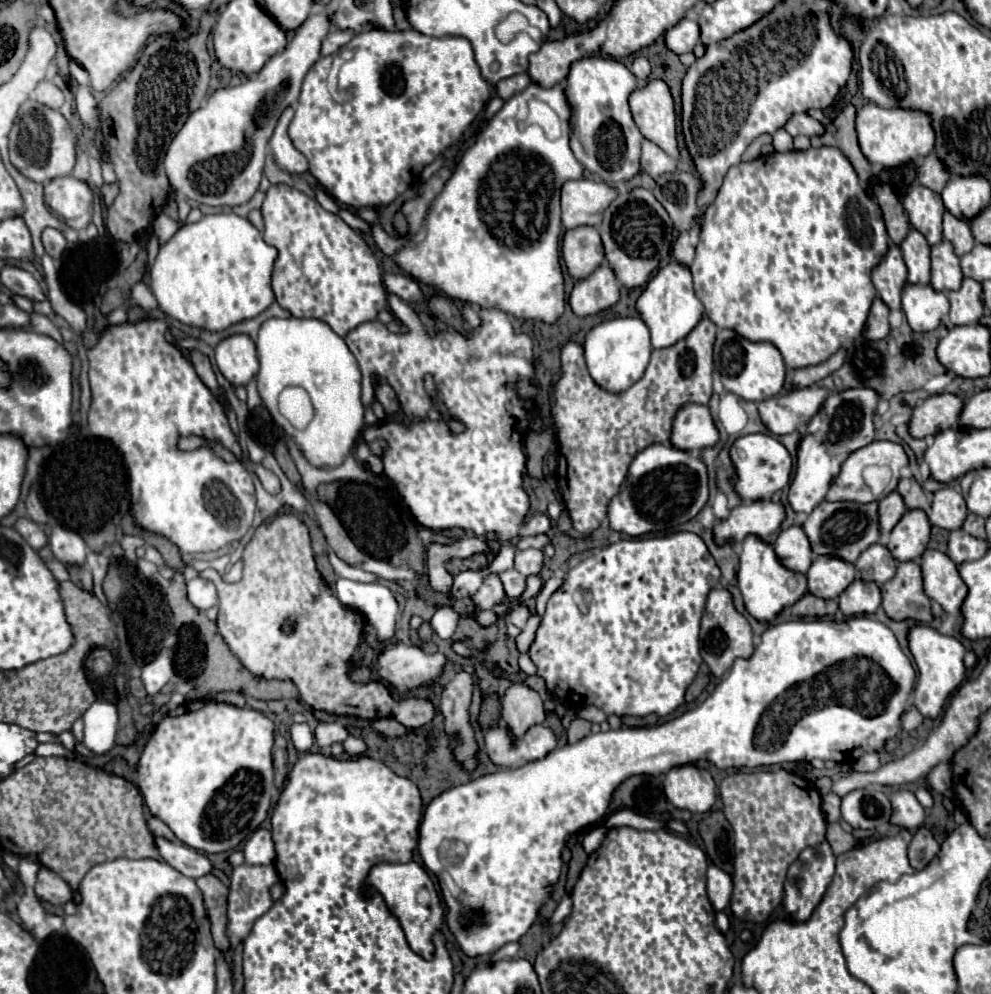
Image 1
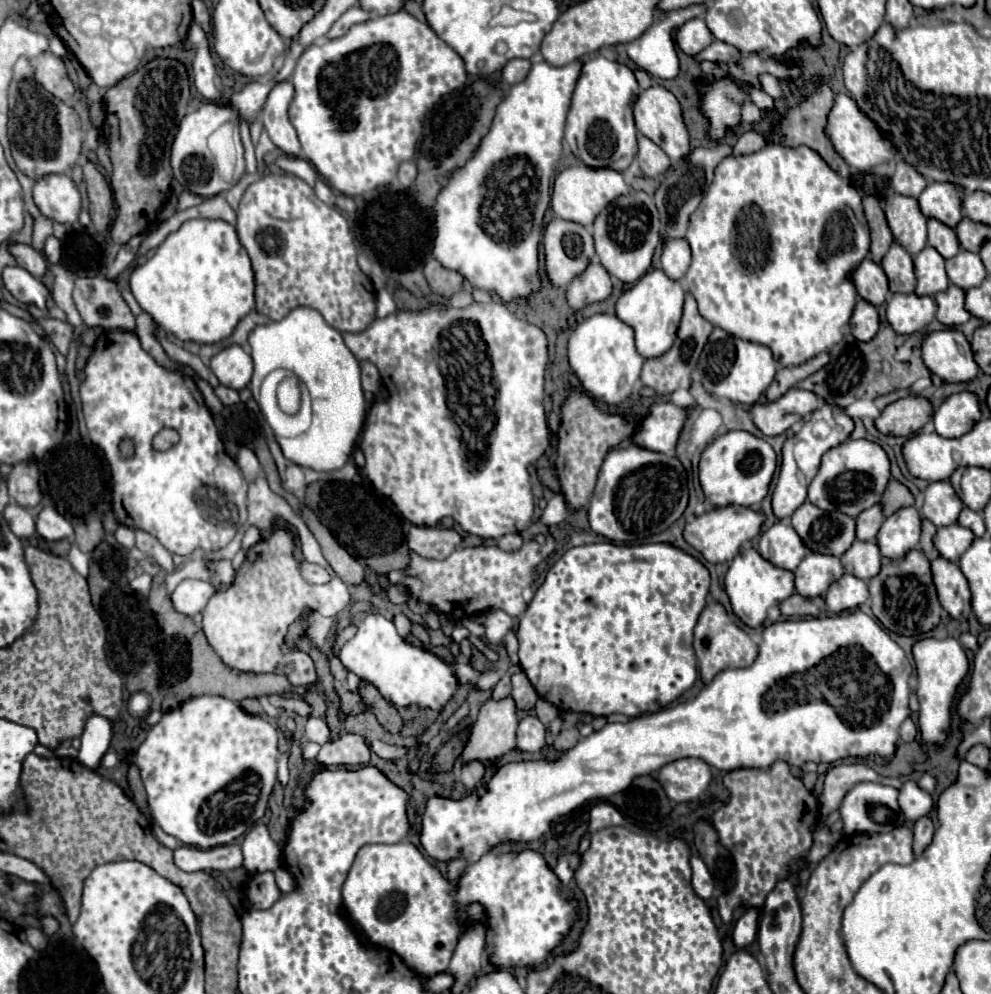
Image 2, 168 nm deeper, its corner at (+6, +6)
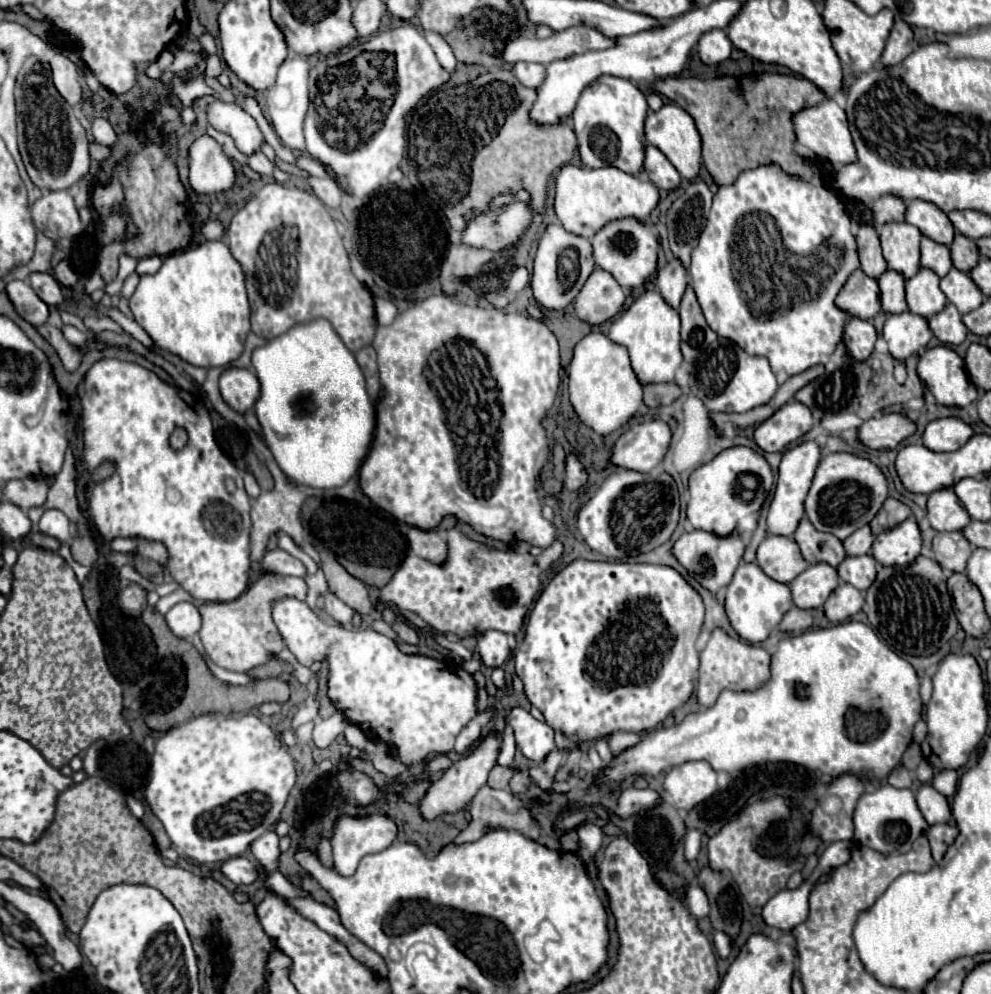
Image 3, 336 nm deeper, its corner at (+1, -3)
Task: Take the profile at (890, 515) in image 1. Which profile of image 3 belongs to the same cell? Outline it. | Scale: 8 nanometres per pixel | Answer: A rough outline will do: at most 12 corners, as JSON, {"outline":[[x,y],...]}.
{"outline":[[871,527],[849,535],[843,545],[847,555],[867,555],[873,545]]}

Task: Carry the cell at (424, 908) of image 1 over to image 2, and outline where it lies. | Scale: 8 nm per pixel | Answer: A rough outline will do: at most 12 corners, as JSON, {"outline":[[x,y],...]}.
{"outline":[[412,842],[366,844],[342,902],[372,944],[444,974],[464,912],[488,962],[534,968],[578,902],[536,850],[452,882]]}

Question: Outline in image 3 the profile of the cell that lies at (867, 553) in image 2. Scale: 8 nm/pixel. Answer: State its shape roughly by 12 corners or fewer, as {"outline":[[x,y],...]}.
{"outline":[[871,555],[845,557],[839,579],[867,591],[877,577]]}

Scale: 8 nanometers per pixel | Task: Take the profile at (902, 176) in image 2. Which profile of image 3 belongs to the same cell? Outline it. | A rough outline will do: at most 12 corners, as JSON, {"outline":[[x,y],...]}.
{"outline":[[883,195],[875,201],[875,221],[905,219],[905,199]]}

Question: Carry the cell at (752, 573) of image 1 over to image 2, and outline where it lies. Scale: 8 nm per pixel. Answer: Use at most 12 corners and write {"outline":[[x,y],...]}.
{"outline":[[750,544],[732,560],[724,590],[750,628],[794,592],[794,574]]}

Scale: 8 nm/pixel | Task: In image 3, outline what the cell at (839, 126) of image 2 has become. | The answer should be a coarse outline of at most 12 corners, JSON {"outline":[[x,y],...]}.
{"outline":[[833,99],[793,117],[799,145],[835,169],[857,163],[845,109]]}

